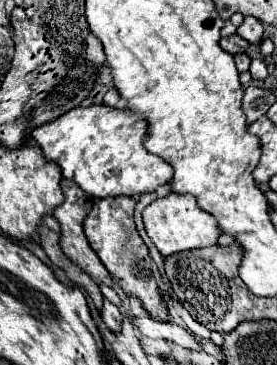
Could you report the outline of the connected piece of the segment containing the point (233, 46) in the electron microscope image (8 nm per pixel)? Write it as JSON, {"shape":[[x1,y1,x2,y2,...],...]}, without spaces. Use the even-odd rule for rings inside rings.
{"shape":[[237,34,229,36,229,38,221,38,221,48,225,48,229,54,239,54,239,52,247,52,249,42,243,42]]}

